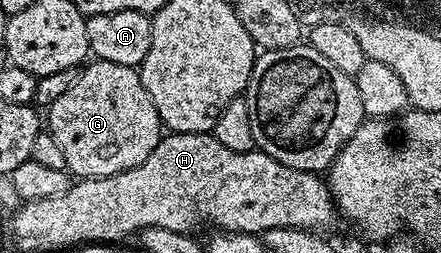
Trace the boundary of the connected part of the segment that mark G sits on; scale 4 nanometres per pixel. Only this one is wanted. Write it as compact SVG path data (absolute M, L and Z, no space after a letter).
M103 59L87 62L79 70L77 81L50 104L48 114L50 116L44 119L45 126L64 152L66 171L78 179L103 179L124 173L143 163L164 138L162 118L156 113L156 105L152 105L152 97L148 97L148 89L144 89L139 68L112 65L112 61Z

